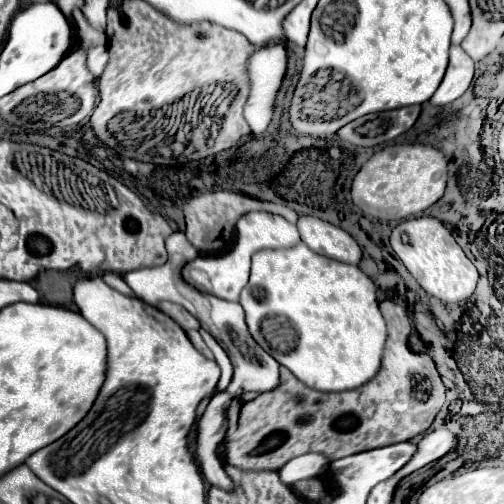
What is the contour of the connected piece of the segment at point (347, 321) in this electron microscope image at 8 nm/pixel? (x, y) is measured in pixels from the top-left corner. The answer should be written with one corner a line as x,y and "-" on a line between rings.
298,243
290,249
262,249
252,257
252,275
240,295
240,305
246,311
246,323
256,343
312,389
356,389
370,381
380,369
386,323
378,309
376,287
358,265
316,255
306,243

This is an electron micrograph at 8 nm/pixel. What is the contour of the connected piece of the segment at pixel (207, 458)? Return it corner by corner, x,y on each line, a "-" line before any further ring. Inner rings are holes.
218,393
210,399
204,415
198,421
198,439
196,439
196,455
200,461
202,475
210,485
222,487
226,491
232,489
232,479
226,475
222,461
218,459
218,447
222,445
228,431
228,393

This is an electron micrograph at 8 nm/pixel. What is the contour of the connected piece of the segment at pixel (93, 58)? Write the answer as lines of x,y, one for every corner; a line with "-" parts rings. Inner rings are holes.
94,45
86,49
86,63
88,63
88,71
92,71
94,79
98,79
108,63
108,51
102,45

